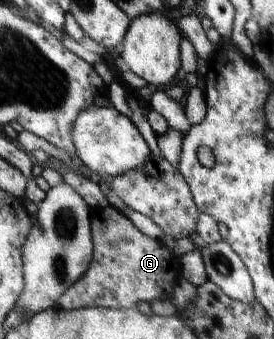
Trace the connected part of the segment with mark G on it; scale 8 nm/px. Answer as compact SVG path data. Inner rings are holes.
M110 205L94 211L91 226L94 251L89 269L57 299L57 308L136 308L141 301L150 303L170 297L179 276L179 259L174 251L161 240L145 236L121 211Z

